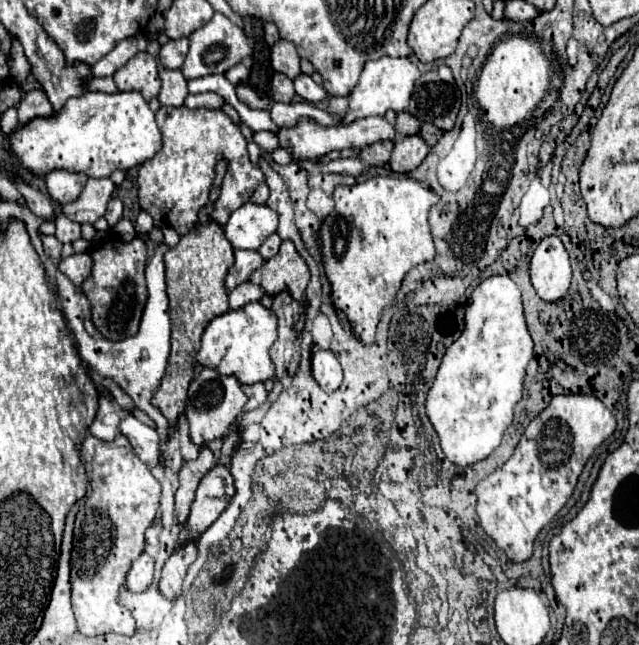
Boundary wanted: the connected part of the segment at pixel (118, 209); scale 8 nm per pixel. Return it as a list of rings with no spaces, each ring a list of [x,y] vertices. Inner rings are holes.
[[[111,199],[109,207],[107,207],[107,213],[105,213],[105,219],[107,219],[109,227],[113,227],[121,219],[121,213],[123,213],[123,203],[119,199]]]

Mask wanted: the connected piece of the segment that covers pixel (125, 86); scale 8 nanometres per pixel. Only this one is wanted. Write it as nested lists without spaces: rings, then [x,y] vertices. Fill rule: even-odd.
[[[137,53],[113,75],[113,79],[119,91],[139,91],[147,101],[151,101],[161,89],[161,79],[157,73],[155,57],[149,53]]]

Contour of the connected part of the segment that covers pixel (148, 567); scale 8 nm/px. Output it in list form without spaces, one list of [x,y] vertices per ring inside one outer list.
[[[143,553],[133,563],[133,567],[131,567],[129,575],[127,575],[127,587],[129,587],[129,591],[135,591],[135,593],[145,591],[151,585],[151,581],[153,581],[153,571],[155,571],[153,559],[147,553]]]

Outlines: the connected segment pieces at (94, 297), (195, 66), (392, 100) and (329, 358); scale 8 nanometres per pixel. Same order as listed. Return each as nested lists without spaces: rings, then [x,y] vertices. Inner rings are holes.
[[[135,237],[131,243],[119,239],[103,239],[93,251],[93,275],[81,285],[83,293],[91,301],[93,323],[97,331],[109,341],[123,341],[139,331],[141,315],[147,303],[147,283],[145,283],[145,261],[147,247]]]
[[[215,13],[213,19],[197,29],[191,37],[189,37],[189,53],[185,57],[185,63],[181,67],[185,79],[197,79],[197,77],[205,77],[205,75],[213,75],[213,73],[225,73],[227,69],[231,69],[233,65],[241,63],[243,59],[251,57],[253,55],[253,49],[249,45],[249,39],[247,35],[243,33],[241,27],[237,27],[233,21],[229,21],[223,13]],[[213,51],[223,51],[223,57],[217,61],[213,59]]]
[[[381,57],[377,61],[367,61],[361,71],[361,79],[359,79],[357,87],[349,93],[349,111],[343,117],[343,123],[349,125],[357,119],[365,119],[371,115],[385,115],[389,109],[393,109],[397,113],[407,109],[419,75],[421,75],[419,69],[407,57],[397,57],[397,59]]]
[[[321,349],[315,351],[311,357],[311,367],[313,367],[313,379],[319,383],[323,391],[333,393],[339,389],[343,381],[343,371],[333,351],[321,351]]]

